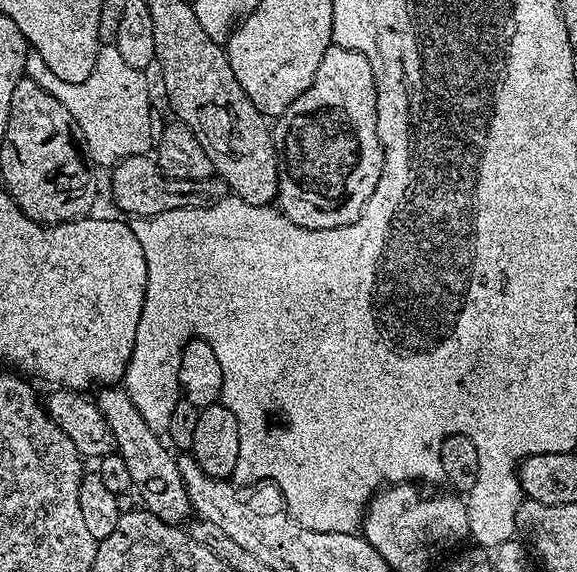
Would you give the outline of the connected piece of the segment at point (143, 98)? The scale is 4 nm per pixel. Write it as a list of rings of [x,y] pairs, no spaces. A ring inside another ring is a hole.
[[[112,42],[99,47],[92,74],[88,74],[88,78],[79,84],[56,78],[56,74],[44,66],[40,54],[32,50],[26,54],[26,76],[48,90],[48,94],[57,98],[68,114],[72,114],[75,129],[80,133],[85,151],[95,165],[113,166],[124,158],[144,156],[151,151],[150,84],[146,81],[146,75],[143,69],[128,66]]]

